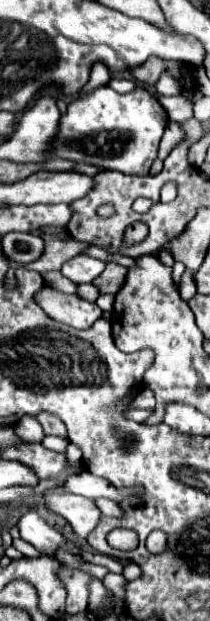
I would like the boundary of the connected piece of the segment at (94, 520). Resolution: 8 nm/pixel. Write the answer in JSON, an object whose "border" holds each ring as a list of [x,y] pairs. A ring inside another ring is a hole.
{"border":[[[63,486],[47,490],[45,506],[51,512],[63,516],[71,524],[73,532],[83,540],[97,528],[101,520],[101,512],[93,500],[69,494],[63,490]]]}

